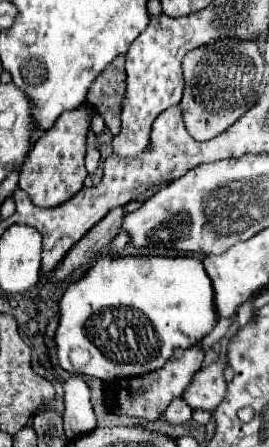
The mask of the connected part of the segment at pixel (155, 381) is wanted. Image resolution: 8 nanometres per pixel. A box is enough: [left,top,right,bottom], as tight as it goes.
[111,345,205,421]

